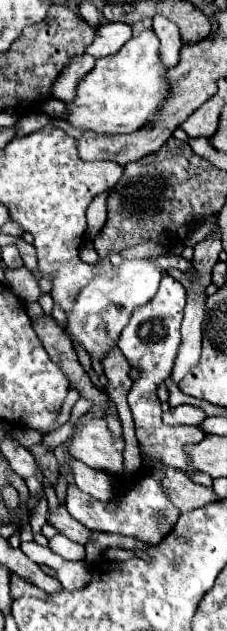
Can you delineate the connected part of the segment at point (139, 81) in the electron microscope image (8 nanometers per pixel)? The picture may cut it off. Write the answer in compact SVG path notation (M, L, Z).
M149 29L127 41L119 53L103 57L79 81L75 99L67 105L65 121L75 129L93 131L97 135L133 133L149 123L157 113L161 101L167 97L165 67L159 59L159 39Z

